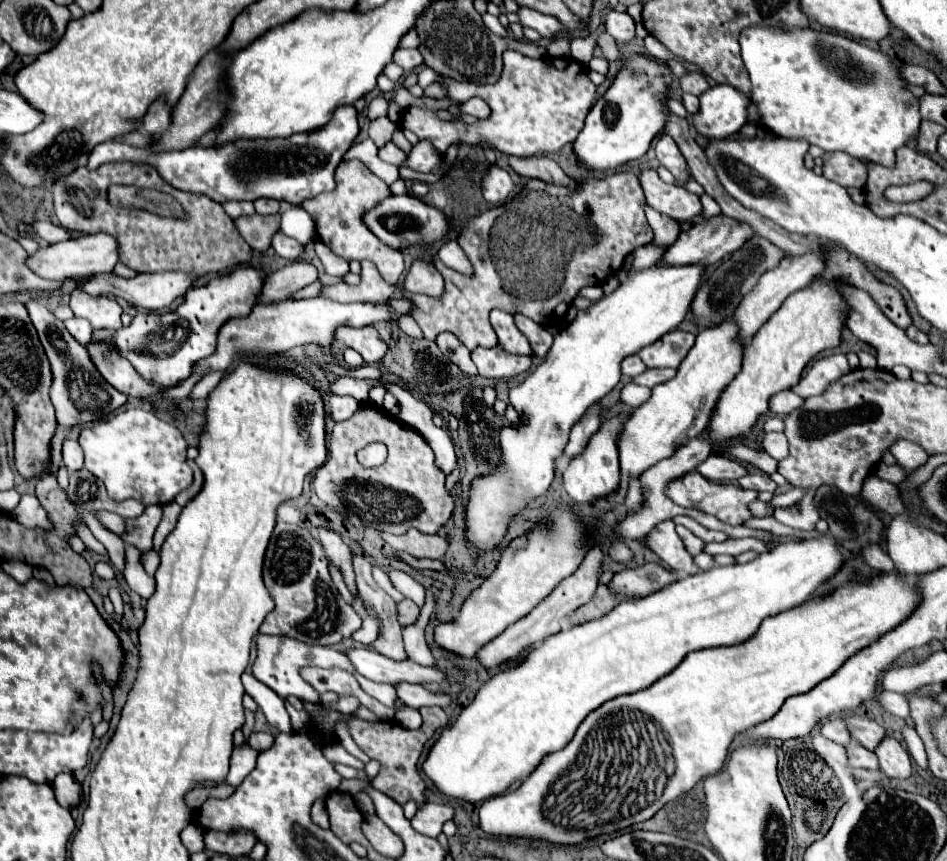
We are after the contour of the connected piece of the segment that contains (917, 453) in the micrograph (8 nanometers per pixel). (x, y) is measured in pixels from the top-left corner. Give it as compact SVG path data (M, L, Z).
M897 439L897 441L893 443L893 447L889 447L889 451L893 453L897 465L905 471L907 477L909 477L915 469L919 469L921 465L925 465L927 459L929 459L929 453L927 453L921 445L913 443L913 441L909 441L909 439Z

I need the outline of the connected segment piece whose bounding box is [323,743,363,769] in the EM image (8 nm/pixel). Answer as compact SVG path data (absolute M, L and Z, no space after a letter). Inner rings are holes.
M339 743L325 745L323 755L325 755L331 763L343 763L343 765L349 765L349 767L353 767L353 769L363 769L363 763L361 763L359 759L355 759L353 755L349 755Z

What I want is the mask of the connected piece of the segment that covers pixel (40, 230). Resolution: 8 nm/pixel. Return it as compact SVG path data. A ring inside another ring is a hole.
M35 221L35 231L47 243L51 243L51 239L53 239L53 243L57 243L57 241L65 241L67 237L71 237L69 231L65 231L59 225L53 225L49 221Z

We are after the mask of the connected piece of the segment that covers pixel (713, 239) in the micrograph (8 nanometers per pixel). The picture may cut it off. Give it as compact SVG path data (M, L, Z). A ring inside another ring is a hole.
M717 215L707 219L705 223L697 223L693 225L689 231L681 233L679 239L667 249L665 257L657 263L657 265L689 265L689 263L707 263L713 265L717 261L721 261L725 255L737 251L743 247L745 241L749 241L751 237L755 237L755 231L751 229L751 225L741 223L737 219L731 219L727 215Z

